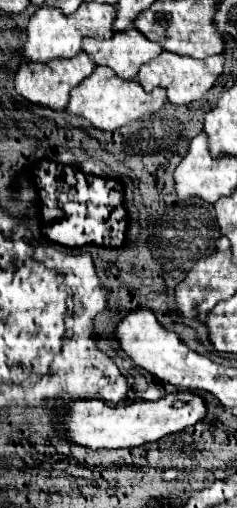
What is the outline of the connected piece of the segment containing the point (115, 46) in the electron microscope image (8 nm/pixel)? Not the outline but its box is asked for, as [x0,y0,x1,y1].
[82,28,162,78]

